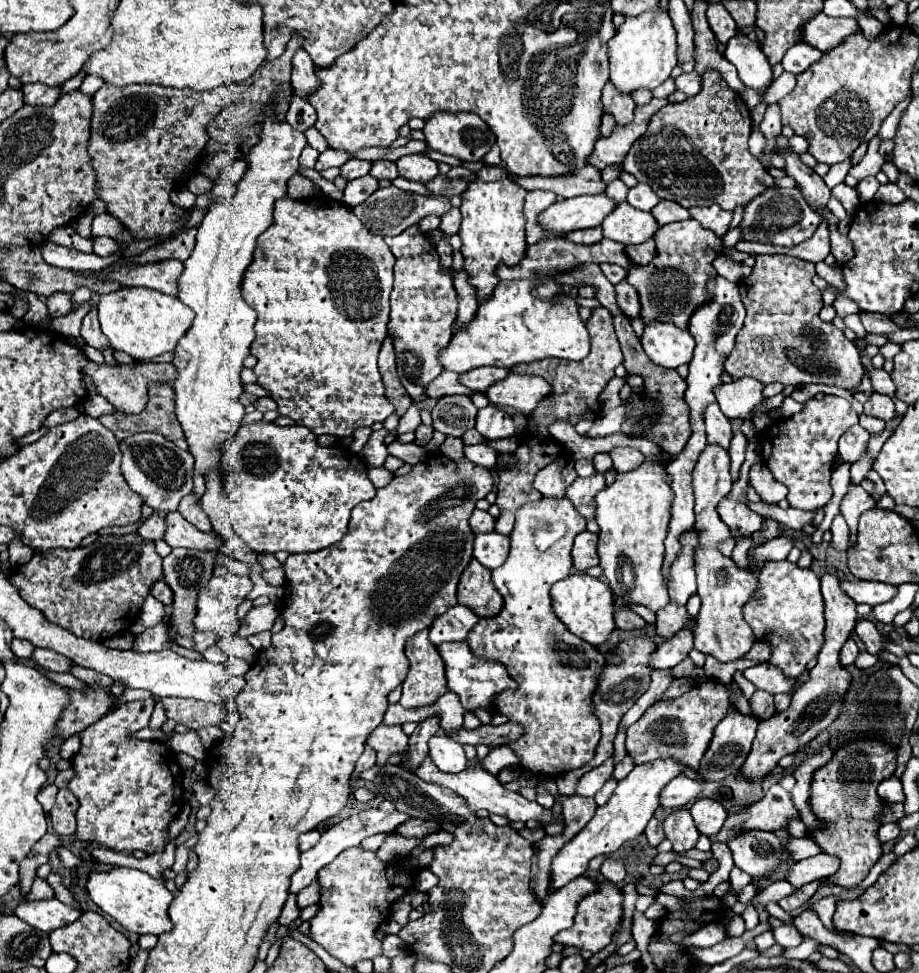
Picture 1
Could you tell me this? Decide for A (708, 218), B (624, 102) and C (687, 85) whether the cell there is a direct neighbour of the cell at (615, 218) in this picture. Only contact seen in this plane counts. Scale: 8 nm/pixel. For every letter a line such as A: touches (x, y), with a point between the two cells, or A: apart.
A: apart
B: apart
C: apart

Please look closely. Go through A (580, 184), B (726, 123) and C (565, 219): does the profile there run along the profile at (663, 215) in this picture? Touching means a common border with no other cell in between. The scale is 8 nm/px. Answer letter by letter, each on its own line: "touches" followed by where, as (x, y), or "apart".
A: apart
B: touches (675, 202)
C: apart

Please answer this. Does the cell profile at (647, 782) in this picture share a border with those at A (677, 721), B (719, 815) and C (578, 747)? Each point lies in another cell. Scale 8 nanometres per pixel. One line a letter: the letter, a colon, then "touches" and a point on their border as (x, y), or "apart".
A: touches (664, 759)
B: apart
C: apart

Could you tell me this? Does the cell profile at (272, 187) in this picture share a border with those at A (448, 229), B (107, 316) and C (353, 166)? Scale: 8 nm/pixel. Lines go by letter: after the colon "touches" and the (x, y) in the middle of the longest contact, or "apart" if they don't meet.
A: apart
B: touches (191, 321)
C: apart

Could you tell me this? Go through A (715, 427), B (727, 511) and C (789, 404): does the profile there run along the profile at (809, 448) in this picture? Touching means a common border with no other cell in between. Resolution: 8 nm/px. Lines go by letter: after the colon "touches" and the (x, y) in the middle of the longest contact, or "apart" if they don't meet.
A: apart
B: touches (760, 449)
C: touches (793, 414)

